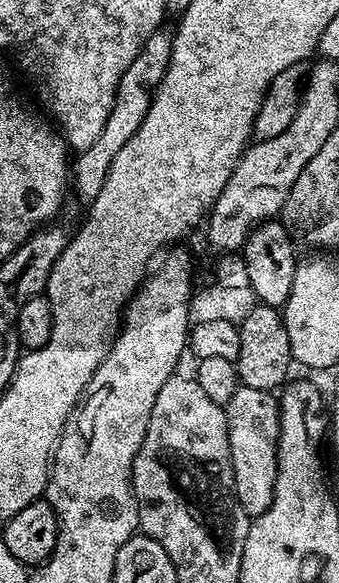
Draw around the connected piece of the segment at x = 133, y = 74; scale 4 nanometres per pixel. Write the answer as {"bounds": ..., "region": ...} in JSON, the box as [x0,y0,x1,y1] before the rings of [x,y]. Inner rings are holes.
{"bounds":[71,28,173,204],"region":[[[159,28],[143,44],[139,56],[131,60],[131,68],[123,72],[123,80],[119,80],[119,88],[115,92],[115,104],[111,108],[111,116],[107,116],[107,124],[103,124],[103,133],[99,135],[99,140],[93,141],[91,148],[80,151],[77,158],[71,162],[71,186],[77,189],[77,198],[84,204],[91,204],[95,196],[103,188],[107,180],[107,172],[111,172],[111,164],[115,164],[115,156],[119,156],[119,151],[123,149],[123,144],[139,132],[139,124],[147,116],[147,112],[153,103],[153,93],[157,91],[158,84],[163,80],[167,72],[167,64],[171,60],[171,50],[173,48],[173,34]]]}

